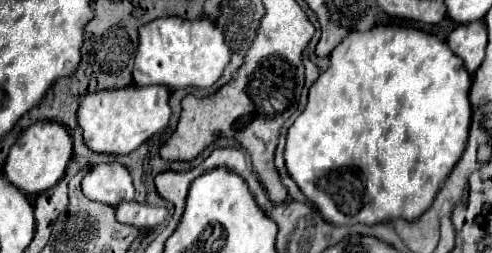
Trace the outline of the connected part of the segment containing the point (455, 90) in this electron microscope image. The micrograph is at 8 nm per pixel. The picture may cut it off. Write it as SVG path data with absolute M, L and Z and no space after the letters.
M389 24L389 26L375 26L369 32L353 32L349 34L329 56L329 68L315 80L309 88L309 102L303 114L293 122L287 132L287 146L285 146L285 166L303 194L317 206L321 216L331 224L377 224L389 222L395 218L415 220L419 218L433 202L437 190L447 180L449 172L455 168L461 152L465 150L465 140L469 138L469 124L471 124L471 104L469 104L469 88L471 76L449 52L449 46L433 34L427 34L415 26L407 24Z

